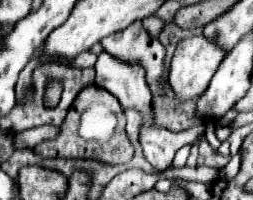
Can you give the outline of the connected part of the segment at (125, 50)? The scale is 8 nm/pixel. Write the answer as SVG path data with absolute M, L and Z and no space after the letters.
M135 21L125 31L109 35L101 41L105 51L123 59L123 61L137 61L147 71L149 89L159 93L157 79L163 75L163 57L165 47L159 43L157 37L149 35L141 21Z

